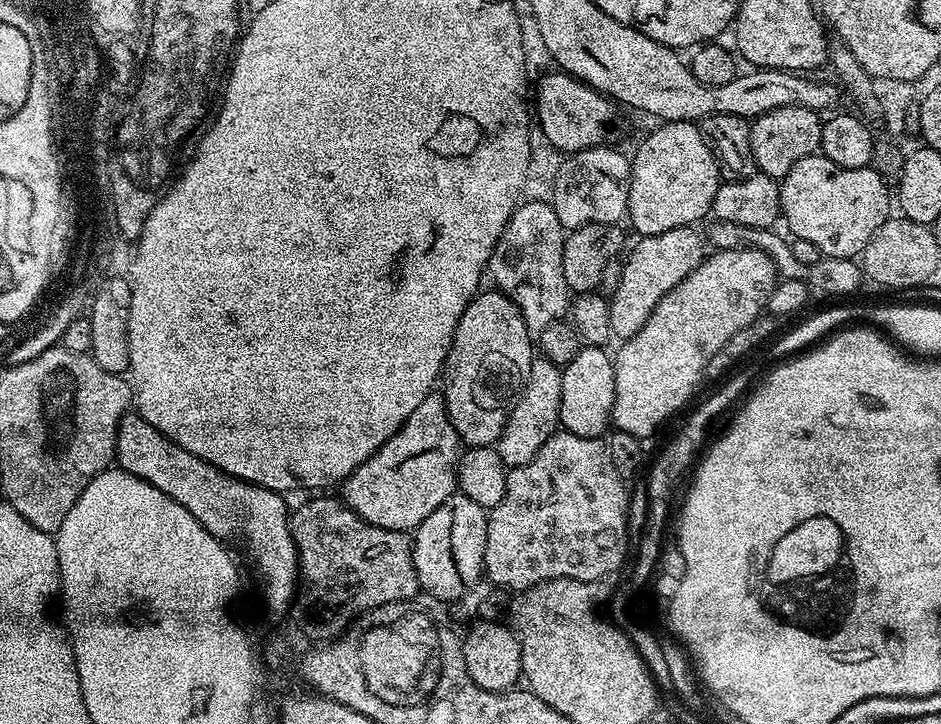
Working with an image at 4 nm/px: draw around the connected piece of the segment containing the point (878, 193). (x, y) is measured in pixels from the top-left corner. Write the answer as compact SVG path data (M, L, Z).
M819 154L802 158L790 166L790 174L779 181L780 214L797 240L814 242L821 257L853 259L863 253L874 238L878 226L890 219L894 200L888 197L889 185L870 166L846 170L834 166L830 158Z

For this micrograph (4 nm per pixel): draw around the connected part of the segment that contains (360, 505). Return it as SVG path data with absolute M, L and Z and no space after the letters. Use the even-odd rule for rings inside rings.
M443 395L428 396L406 422L342 483L342 499L366 522L411 533L457 491L456 464L462 443L448 417Z

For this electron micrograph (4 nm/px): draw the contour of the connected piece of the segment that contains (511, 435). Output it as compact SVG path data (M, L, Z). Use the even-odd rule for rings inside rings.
M542 354L537 355L530 366L526 386L505 422L500 439L494 447L502 458L504 467L511 470L530 462L538 450L558 431L560 422L560 403L562 402L562 368L550 362Z

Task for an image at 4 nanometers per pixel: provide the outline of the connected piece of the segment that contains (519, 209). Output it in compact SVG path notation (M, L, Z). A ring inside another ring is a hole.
M547 199L527 200L517 204L506 230L502 230L487 271L496 279L495 287L518 306L525 326L539 330L563 321L570 312L570 293L566 274L562 274L566 229Z

